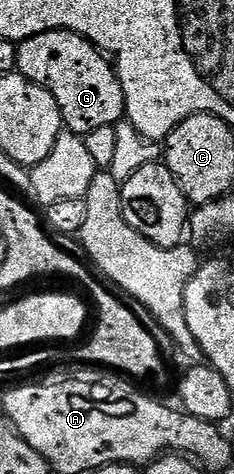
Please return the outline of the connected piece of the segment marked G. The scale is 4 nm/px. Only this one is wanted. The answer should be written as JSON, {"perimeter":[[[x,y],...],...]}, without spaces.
{"perimeter":[[[69,30],[42,32],[18,45],[18,73],[46,88],[58,104],[64,126],[73,134],[86,135],[94,128],[116,126],[125,117],[124,93],[115,65],[93,42]]]}

